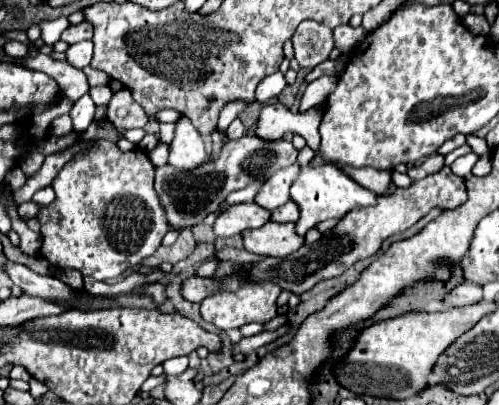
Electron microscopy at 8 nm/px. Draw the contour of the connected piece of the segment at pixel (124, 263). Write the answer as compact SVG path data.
M93 138L89 144L91 148L87 148L87 152L73 156L69 164L63 166L55 176L51 184L55 190L55 200L37 216L43 238L41 256L47 258L53 268L73 268L83 276L109 282L119 278L127 268L139 266L143 258L151 256L161 246L169 224L165 220L165 210L159 202L159 196L153 188L155 166L151 164L149 156L139 148L121 152L115 142L105 138Z

